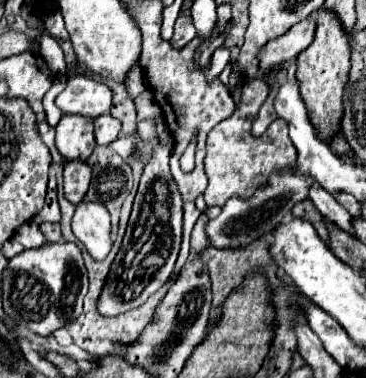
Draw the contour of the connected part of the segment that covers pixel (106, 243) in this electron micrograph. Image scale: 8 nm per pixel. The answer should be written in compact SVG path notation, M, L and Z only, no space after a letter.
M81 202L73 216L73 232L95 260L105 260L113 248L109 212L103 204Z

